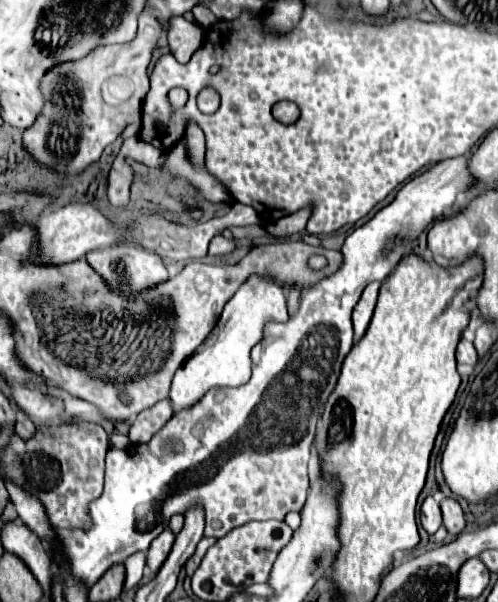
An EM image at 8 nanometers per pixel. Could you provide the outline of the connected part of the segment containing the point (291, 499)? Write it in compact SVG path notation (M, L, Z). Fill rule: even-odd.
M458 156L458 158L452 158L452 160L444 160L444 162L436 164L434 168L430 168L428 172L424 172L424 174L416 176L414 180L410 180L408 184L404 184L402 190L396 194L396 198L394 198L388 206L384 206L380 212L376 212L376 216L374 216L372 220L368 220L366 224L358 226L358 228L346 238L346 242L344 242L344 246L342 246L342 250L340 250L340 252L342 252L340 268L338 268L336 272L332 272L330 276L326 276L326 278L318 280L316 284L312 284L312 286L308 286L308 288L302 290L302 294L300 294L300 306L298 306L296 314L290 316L288 322L268 322L268 324L266 324L262 340L252 348L252 378L250 378L244 386L240 386L240 388L214 388L212 392L208 392L208 396L204 396L204 400L200 400L200 404L196 404L196 408L192 408L192 412L178 412L178 414L174 414L174 416L166 422L166 426L164 426L162 430L158 430L158 432L152 436L150 442L146 442L146 444L134 444L134 446L130 446L128 450L110 450L110 452L106 454L106 482L104 482L104 492L102 492L102 496L100 496L98 500L92 502L92 508L90 508L94 526L92 526L88 532L60 532L60 530L56 530L56 534L58 534L60 540L62 540L64 554L66 554L68 562L70 562L70 566L72 566L72 574L74 574L74 576L80 576L80 580L84 580L88 586L92 586L98 578L102 578L102 576L106 574L108 568L112 568L112 566L116 566L116 564L124 564L126 558L130 558L130 556L136 554L136 552L148 550L150 542L168 526L170 516L174 516L174 514L184 514L184 512L188 510L188 504L192 504L192 500L200 500L200 504L204 504L204 510L206 510L206 530L204 530L204 534L206 534L206 536L214 536L214 538L222 538L222 536L226 536L230 530L234 530L234 528L238 528L238 526L242 526L242 524L246 524L246 522L250 522L250 520L270 520L270 518L274 518L274 520L284 520L288 512L300 512L300 510L304 508L304 504L306 504L306 494L308 494L308 460L310 460L310 446L312 446L314 432L316 432L318 406L324 404L326 398L330 396L330 392L334 390L336 380L338 380L338 376L340 376L342 362L344 362L346 354L350 352L350 348L352 348L352 344L354 344L354 328L352 328L350 314L352 314L356 302L360 300L362 290L364 290L370 282L374 282L374 280L380 280L380 282L386 280L388 274L396 268L396 264L402 260L402 256L404 256L404 246L410 244L410 242L414 242L414 240L418 240L418 236L420 236L432 222L436 222L438 218L444 216L444 212L454 204L456 196L458 196L460 192L464 192L464 190L470 190L470 188L472 188L472 176L468 176L468 158L466 158L466 156ZM300 348L314 348L314 382L312 382L312 388L310 388L310 384L308 384L308 382L310 382L310 374L308 374L310 368L306 368L306 378L304 378L304 374L292 370L294 356L298 354Z

